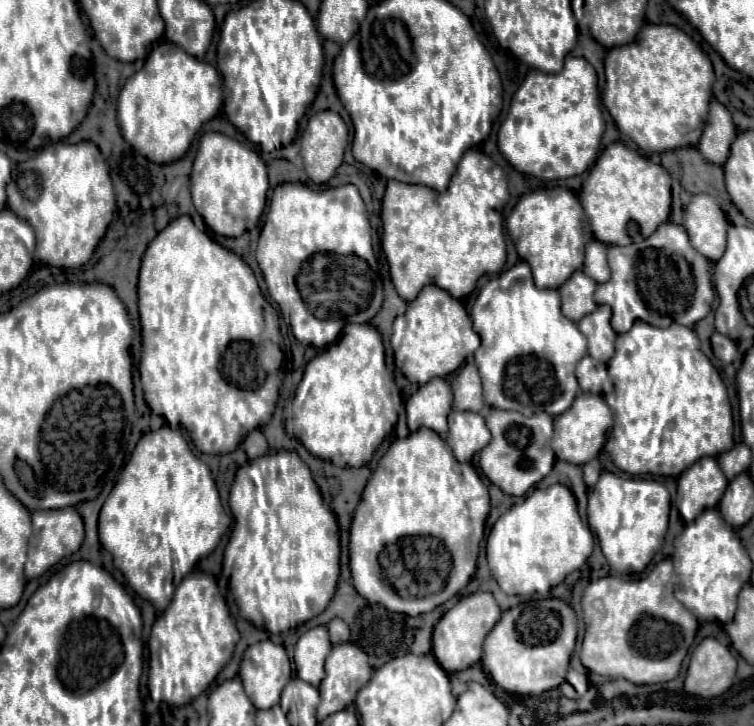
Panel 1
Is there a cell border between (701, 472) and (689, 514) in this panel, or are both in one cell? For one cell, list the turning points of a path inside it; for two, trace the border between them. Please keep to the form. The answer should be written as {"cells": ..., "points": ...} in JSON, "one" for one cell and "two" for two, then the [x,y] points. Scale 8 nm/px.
{"cells":"one","points":[[693,476],[696,507]]}

